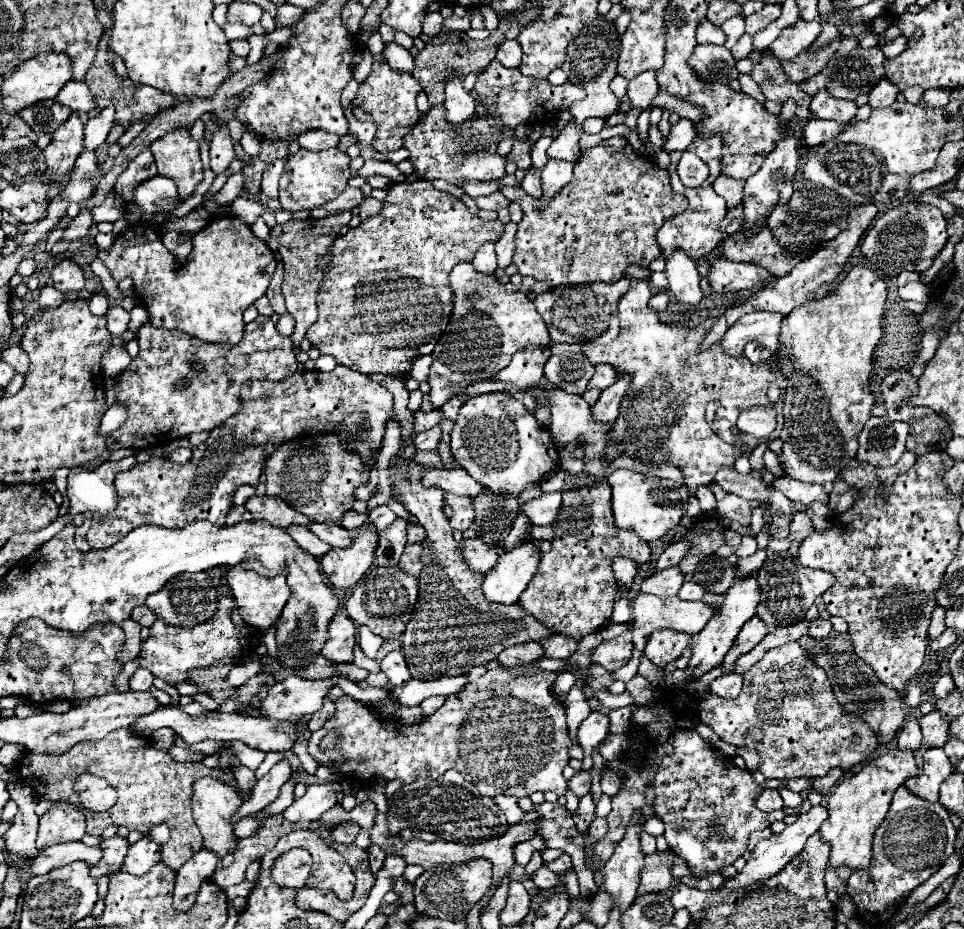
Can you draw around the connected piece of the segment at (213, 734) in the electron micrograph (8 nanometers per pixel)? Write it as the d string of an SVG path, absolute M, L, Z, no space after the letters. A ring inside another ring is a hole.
M162 707L162 709L156 709L154 713L142 715L130 725L130 731L148 739L148 737L152 737L154 731L158 731L162 727L174 729L188 745L204 741L204 739L220 739L220 741L240 739L248 747L268 753L268 751L288 751L288 749L292 749L292 745L296 741L296 725L290 721L272 721L272 719L260 719L260 717L246 717L240 713L218 713L218 711L192 717L178 707Z

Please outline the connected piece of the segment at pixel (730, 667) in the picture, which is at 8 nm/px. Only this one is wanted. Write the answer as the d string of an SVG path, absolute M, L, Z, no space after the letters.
M752 617L744 627L742 631L738 633L732 649L728 651L728 655L724 657L724 663L722 663L722 669L724 673L732 673L734 671L734 665L736 665L736 659L748 651L754 649L756 643L760 643L764 637L768 635L768 629L766 625L762 623L760 617Z

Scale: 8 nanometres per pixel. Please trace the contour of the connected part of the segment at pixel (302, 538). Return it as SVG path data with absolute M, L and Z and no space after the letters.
M292 525L292 527L288 527L286 531L292 535L292 539L294 539L302 549L306 549L308 553L312 553L314 557L322 557L324 553L328 553L328 551L332 549L328 543L324 543L322 539L318 539L308 527Z

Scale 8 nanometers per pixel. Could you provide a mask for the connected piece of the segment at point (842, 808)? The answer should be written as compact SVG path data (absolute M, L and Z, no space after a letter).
M892 749L888 755L882 755L870 763L864 763L856 775L848 775L842 783L836 785L834 793L828 799L828 819L822 823L820 833L822 841L830 845L828 867L838 869L846 865L850 869L868 869L872 861L872 839L880 823L884 821L894 791L904 785L906 779L916 777L916 761L912 751Z

